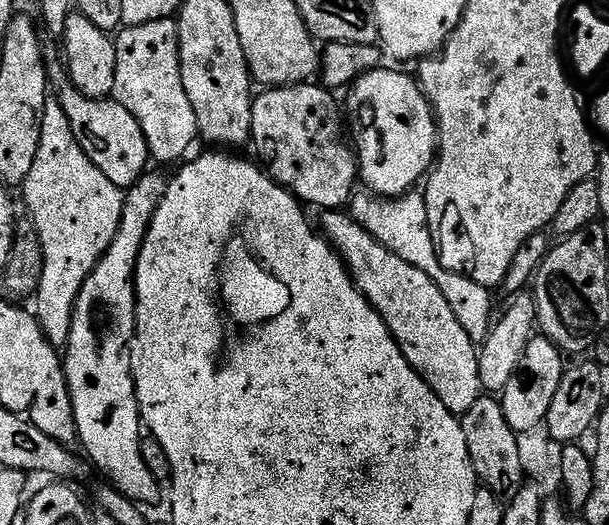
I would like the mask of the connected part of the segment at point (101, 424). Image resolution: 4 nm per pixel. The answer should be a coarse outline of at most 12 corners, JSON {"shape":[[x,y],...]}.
{"shape":[[168,186],[126,189],[75,300],[67,389],[86,459],[140,506],[161,483],[131,373],[136,245]]}

